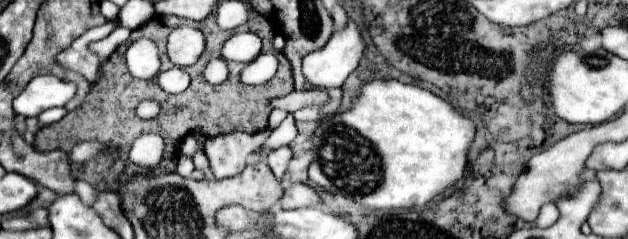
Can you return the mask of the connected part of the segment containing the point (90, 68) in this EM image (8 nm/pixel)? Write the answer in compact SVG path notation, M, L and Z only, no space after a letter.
M118 17L116 19L110 19L106 21L102 27L94 27L90 31L86 31L82 37L78 37L68 49L64 49L62 53L56 55L56 61L58 65L66 67L66 69L72 69L80 75L84 75L86 81L94 83L98 79L98 67L100 67L100 59L88 51L88 45L92 41L98 41L98 39L104 39L106 35L110 35L114 29L118 27Z

